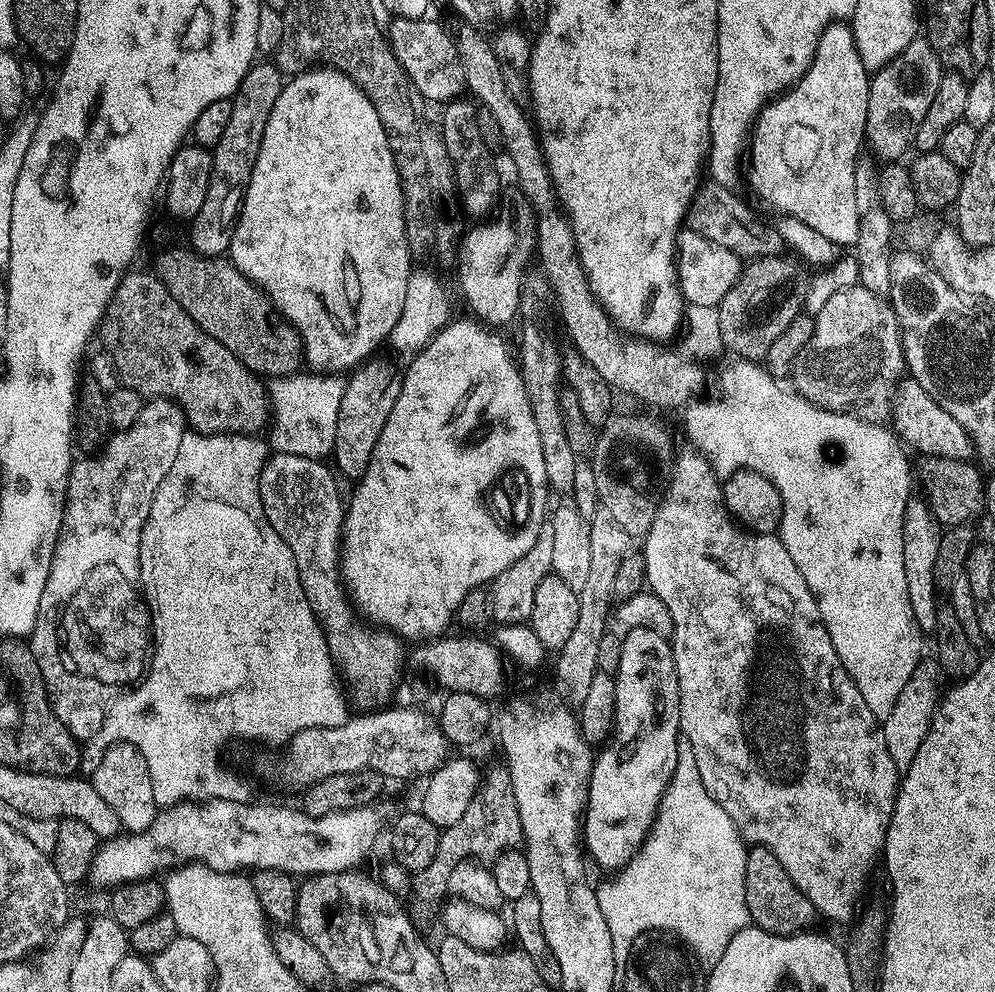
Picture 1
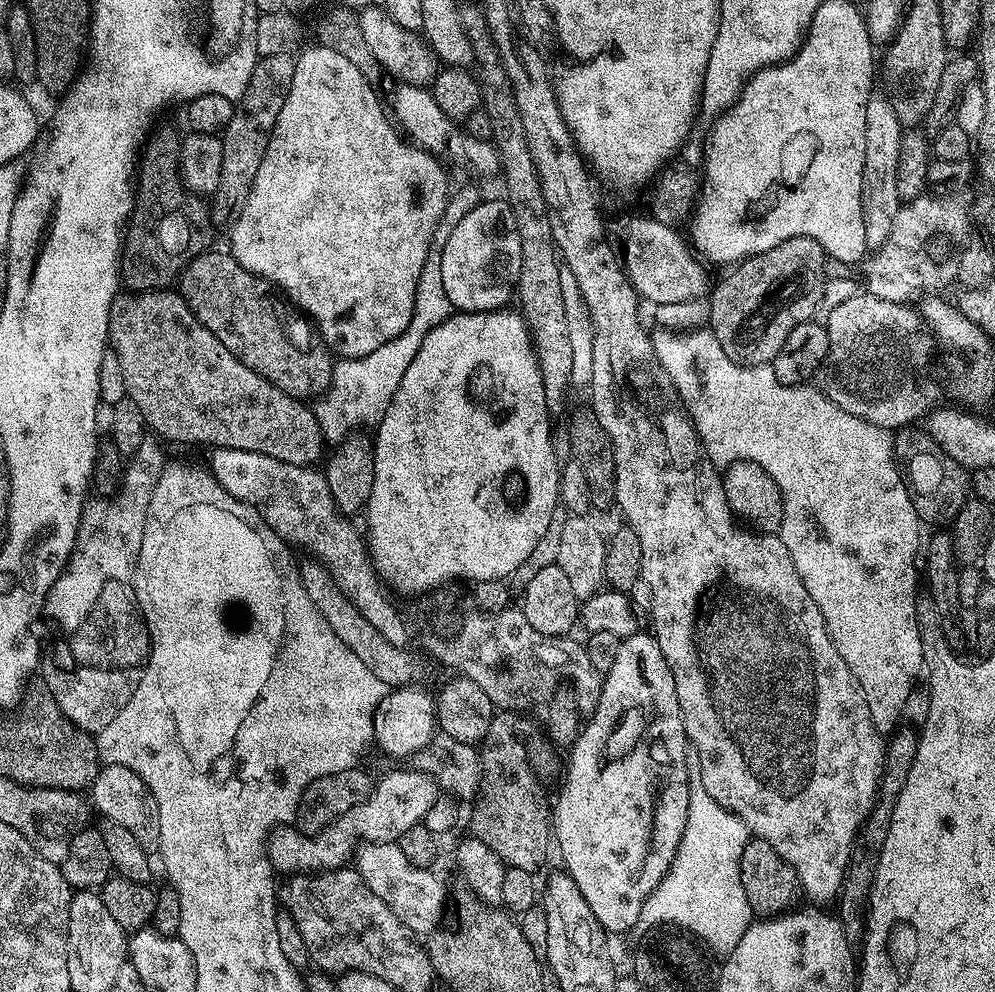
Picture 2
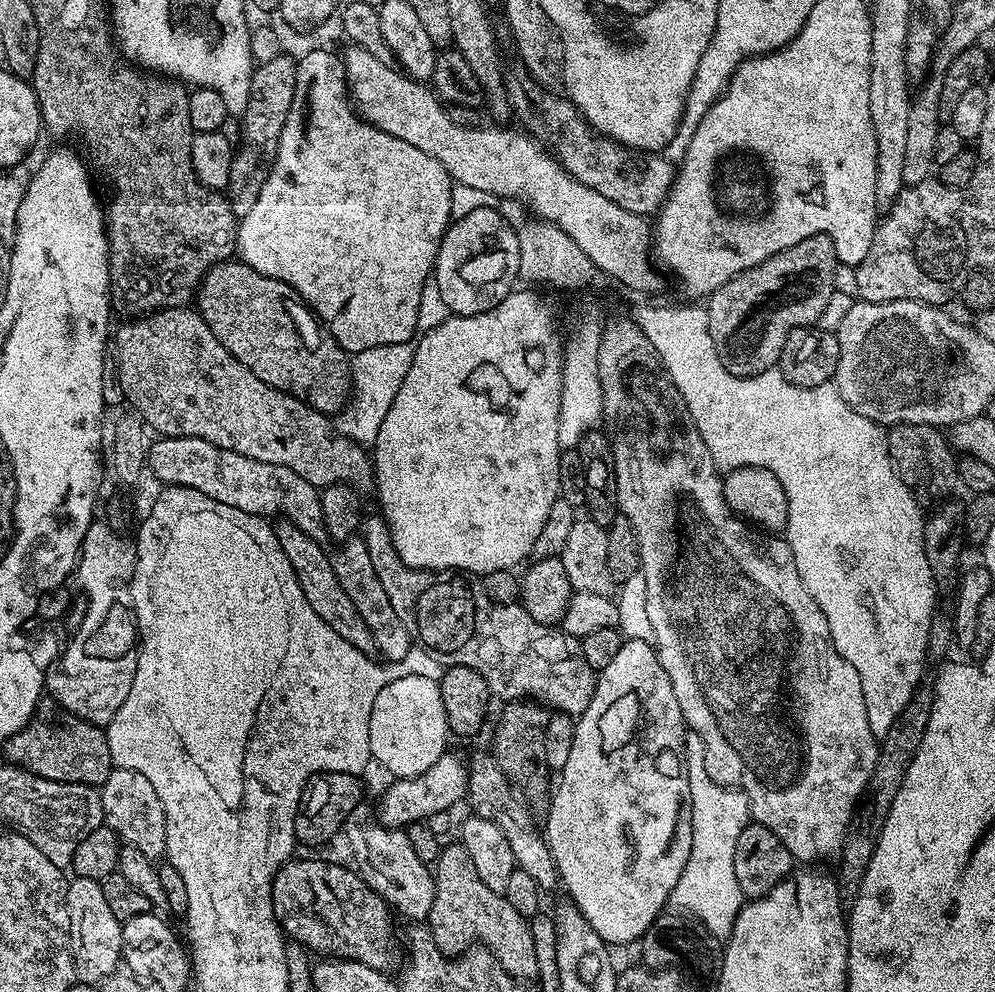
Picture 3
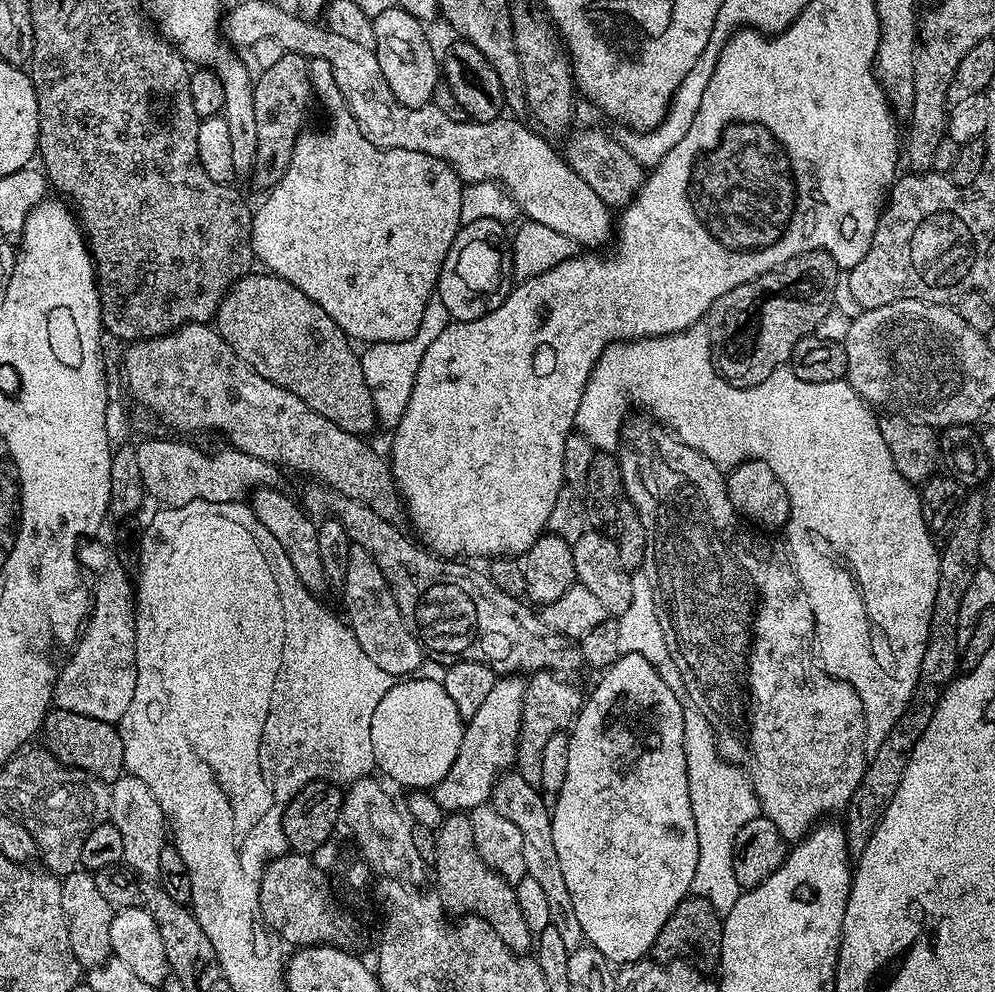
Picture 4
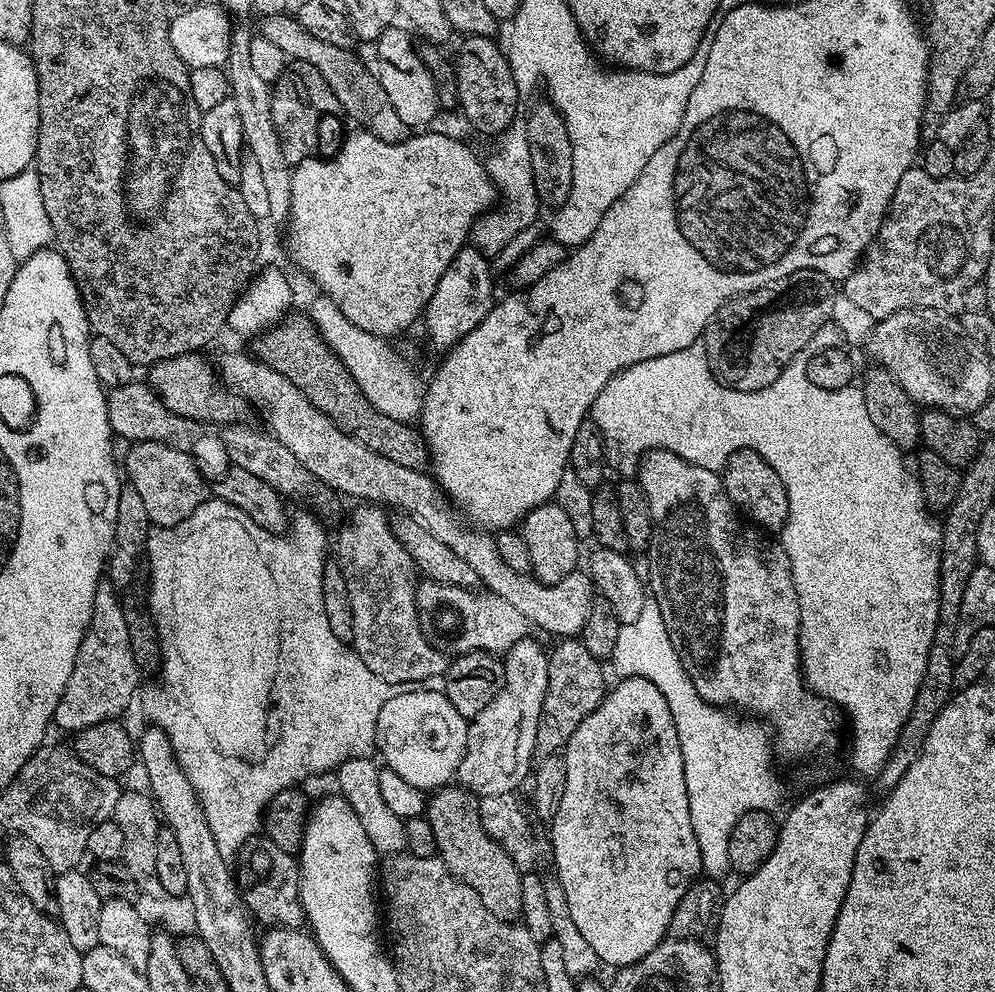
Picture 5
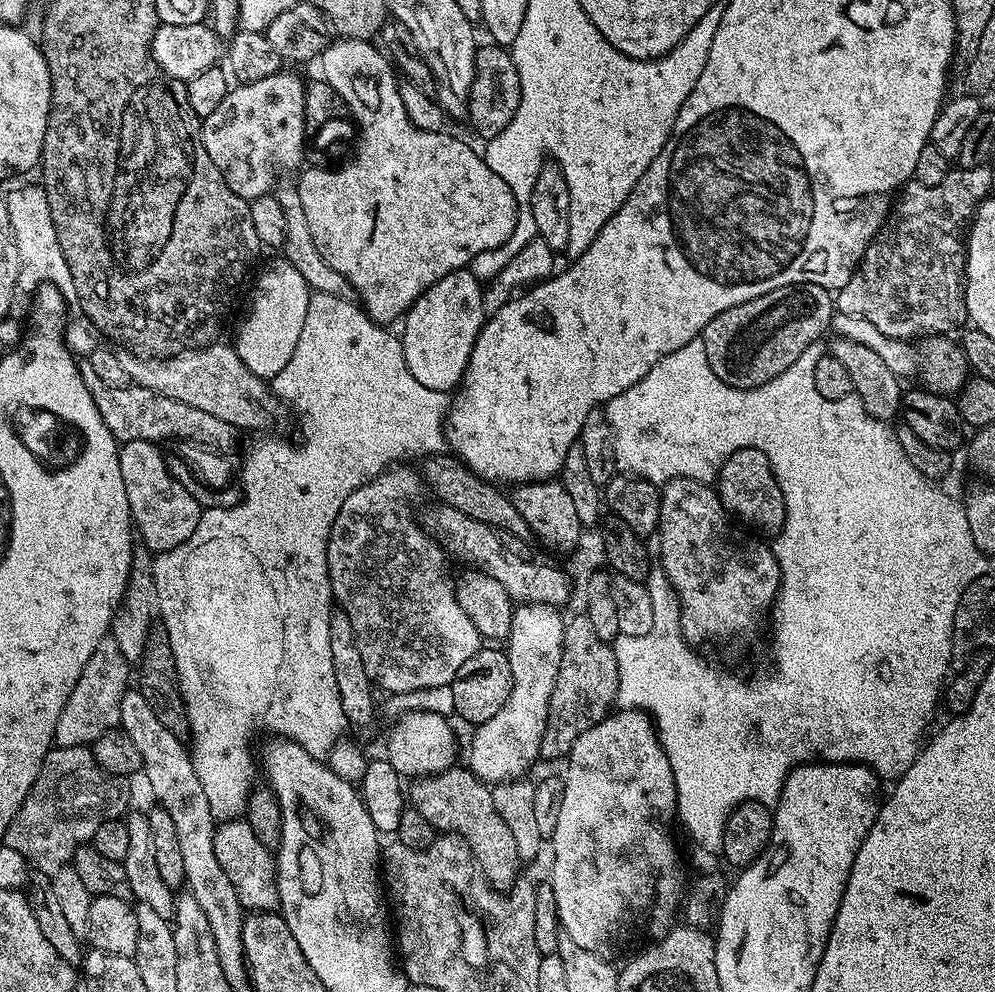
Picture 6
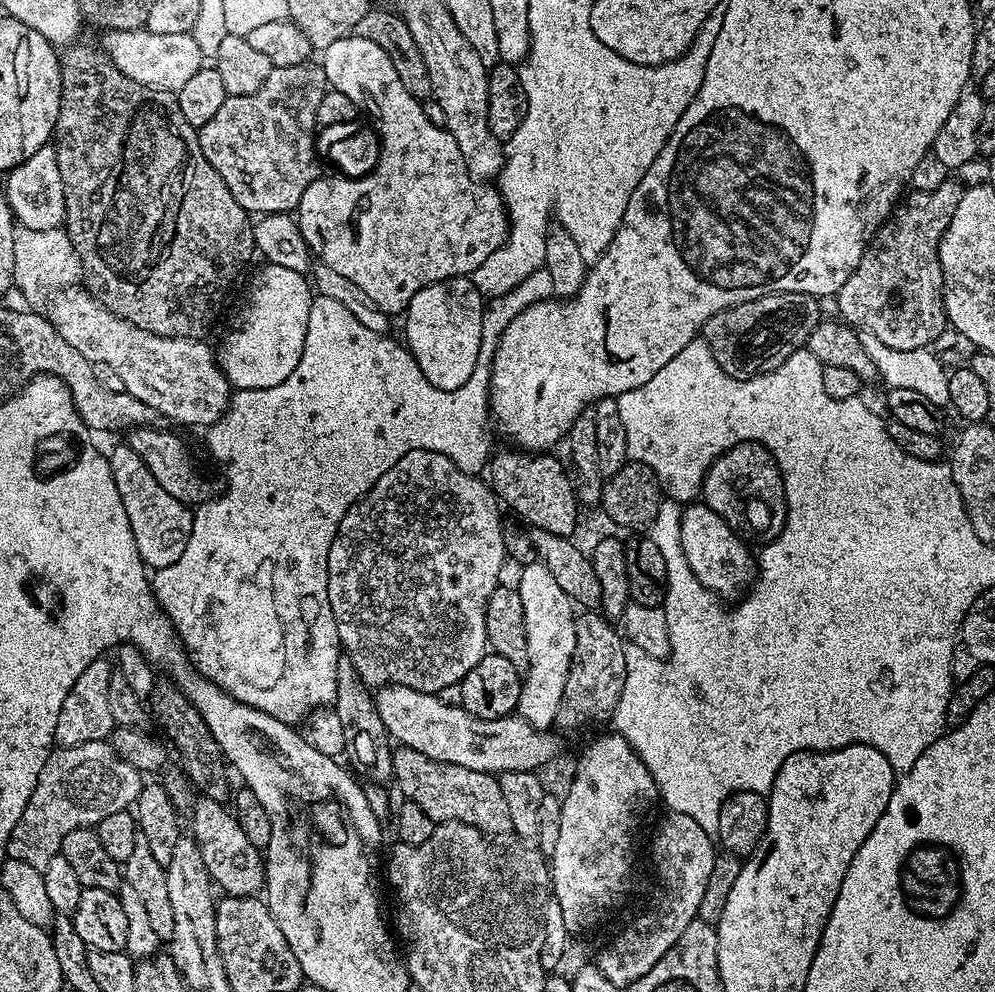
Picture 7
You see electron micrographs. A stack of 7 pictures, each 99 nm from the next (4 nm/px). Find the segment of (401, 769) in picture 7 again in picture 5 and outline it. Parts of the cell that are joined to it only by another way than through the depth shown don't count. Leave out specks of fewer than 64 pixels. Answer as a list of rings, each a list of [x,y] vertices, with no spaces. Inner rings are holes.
[[[445,786],[431,793],[426,804],[426,815],[430,826],[434,826],[434,842],[440,859],[446,862],[446,866],[452,871],[452,875],[466,886],[470,886],[482,898],[482,906],[490,910],[499,920],[510,920],[513,922],[521,919],[522,910],[522,874],[514,866],[510,854],[486,834],[480,817],[480,802],[478,797],[468,791],[467,788],[459,786]]]

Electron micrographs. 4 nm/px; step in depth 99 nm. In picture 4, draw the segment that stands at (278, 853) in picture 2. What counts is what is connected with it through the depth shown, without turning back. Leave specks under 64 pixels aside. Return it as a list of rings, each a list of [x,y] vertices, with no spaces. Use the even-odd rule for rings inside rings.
[[[503,675],[490,690],[486,702],[482,702],[478,714],[467,721],[452,769],[430,792],[445,813],[464,814],[479,804],[489,803],[497,776],[515,765],[525,689],[525,681],[519,675]]]

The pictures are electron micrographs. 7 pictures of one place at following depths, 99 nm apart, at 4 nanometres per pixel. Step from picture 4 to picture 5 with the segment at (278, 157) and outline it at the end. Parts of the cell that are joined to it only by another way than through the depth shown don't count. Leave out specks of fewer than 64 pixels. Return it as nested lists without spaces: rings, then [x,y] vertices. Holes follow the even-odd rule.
[[[294,60],[285,68],[284,73],[271,85],[274,126],[277,128],[278,142],[281,143],[282,154],[286,162],[295,166],[306,158],[317,155],[316,147],[320,144],[320,119],[332,116],[341,111],[334,90],[322,78],[322,74],[310,62]]]

